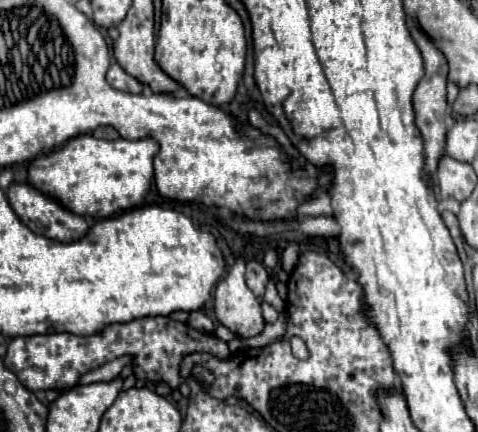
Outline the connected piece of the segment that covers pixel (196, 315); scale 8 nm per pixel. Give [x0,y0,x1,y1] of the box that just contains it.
[188,312,214,334]

